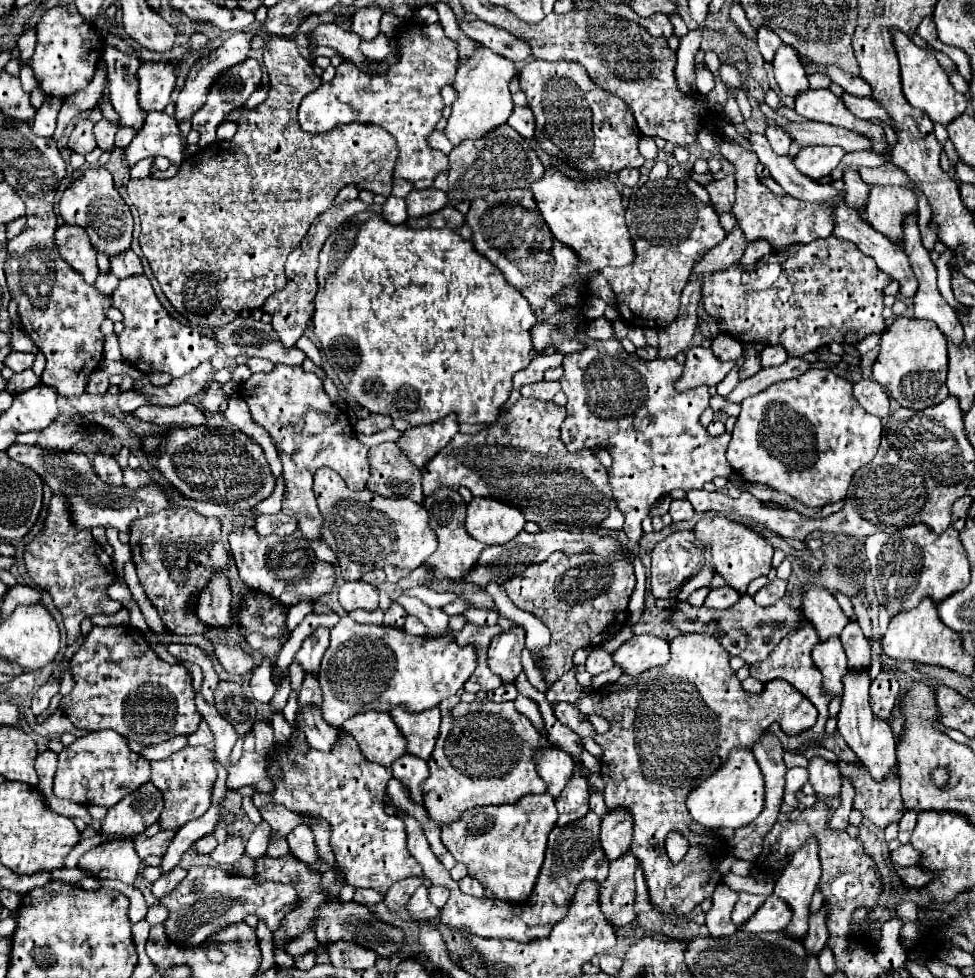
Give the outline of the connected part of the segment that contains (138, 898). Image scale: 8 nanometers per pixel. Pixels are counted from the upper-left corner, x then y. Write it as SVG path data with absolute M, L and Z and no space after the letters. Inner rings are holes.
M113 881L111 887L117 889L117 891L121 891L123 895L127 895L127 899L131 901L131 905L129 905L129 921L131 923L137 923L137 921L145 919L145 915L147 915L147 903L145 903L145 897L143 897L143 893L139 889L135 889L133 885L125 885L121 881Z

